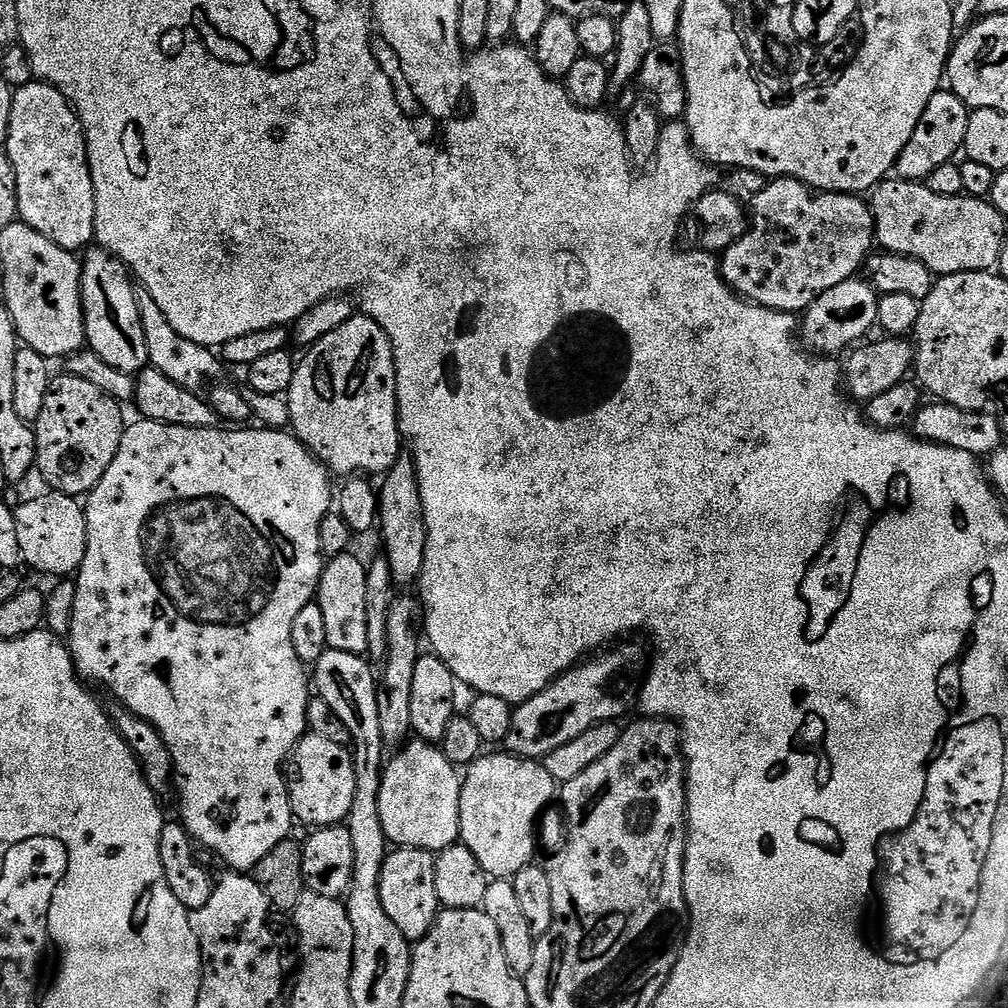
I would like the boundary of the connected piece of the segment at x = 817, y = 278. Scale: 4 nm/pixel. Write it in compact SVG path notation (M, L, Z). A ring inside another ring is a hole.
M769 179L766 190L750 201L750 223L742 238L722 253L724 283L737 296L773 308L775 312L800 314L828 290L853 279L865 267L876 240L876 220L867 199L847 192L816 192L801 180Z

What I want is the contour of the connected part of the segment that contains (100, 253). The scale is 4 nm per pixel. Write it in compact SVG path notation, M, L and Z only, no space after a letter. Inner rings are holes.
M89 247L80 266L80 293L84 303L84 338L91 352L123 372L139 374L149 367L138 288L129 268L104 248Z

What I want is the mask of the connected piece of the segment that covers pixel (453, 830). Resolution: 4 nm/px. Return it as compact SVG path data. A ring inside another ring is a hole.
M412 738L399 749L396 757L385 763L378 794L378 810L382 814L382 830L386 830L389 841L402 848L421 848L439 854L460 840L460 785L462 776L457 765L451 764L435 743Z

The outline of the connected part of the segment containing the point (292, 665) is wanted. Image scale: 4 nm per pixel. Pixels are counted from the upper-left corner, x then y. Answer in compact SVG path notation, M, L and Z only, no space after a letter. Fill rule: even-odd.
M143 418L137 419L137 424L129 423L124 429L124 437L118 446L118 454L114 454L114 462L102 474L98 486L87 493L86 507L84 517L88 523L88 545L86 546L86 558L82 558L82 566L79 572L75 573L76 593L72 596L72 640L70 639L70 651L72 653L72 663L76 666L76 671L85 681L93 680L96 684L101 684L108 692L116 695L115 699L123 704L129 712L132 712L138 718L145 720L158 730L158 734L166 742L168 752L172 756L172 766L175 775L180 780L180 816L184 829L192 836L193 841L201 849L209 848L210 851L216 852L220 860L225 860L231 871L251 873L274 850L282 841L289 839L288 832L294 825L292 814L292 800L288 796L288 784L286 776L280 771L284 768L284 759L293 755L296 743L305 736L309 731L308 727L308 702L310 699L310 676L306 673L306 665L300 661L298 654L294 654L294 638L292 637L292 627L294 618L302 610L302 606L313 603L316 589L320 586L320 575L324 573L326 557L324 551L320 548L320 527L328 513L334 508L334 484L332 488L333 477L330 475L324 463L319 460L309 448L297 438L295 434L288 430L277 430L263 426L240 426L235 430L229 430L224 426L215 428L187 428L186 426L170 426L162 422L154 422Z

